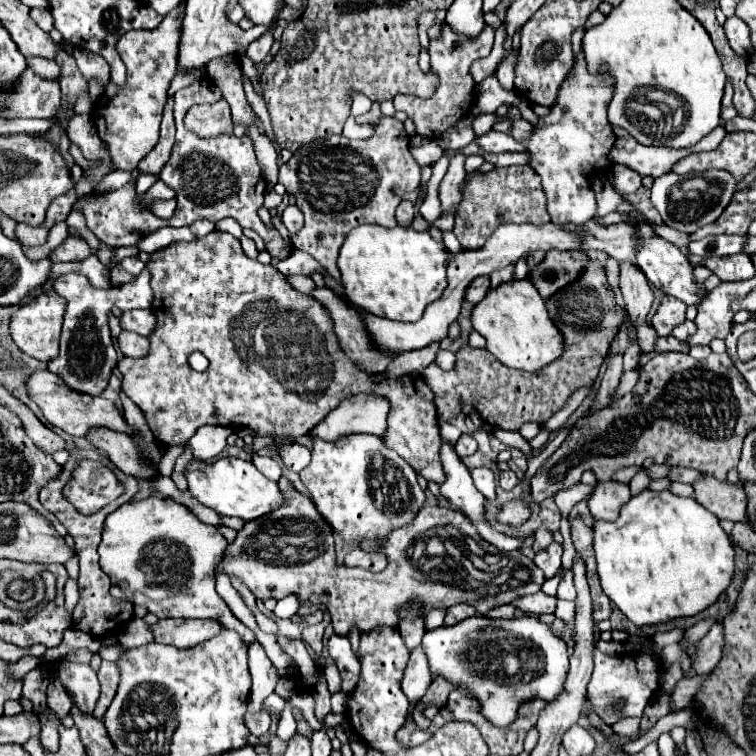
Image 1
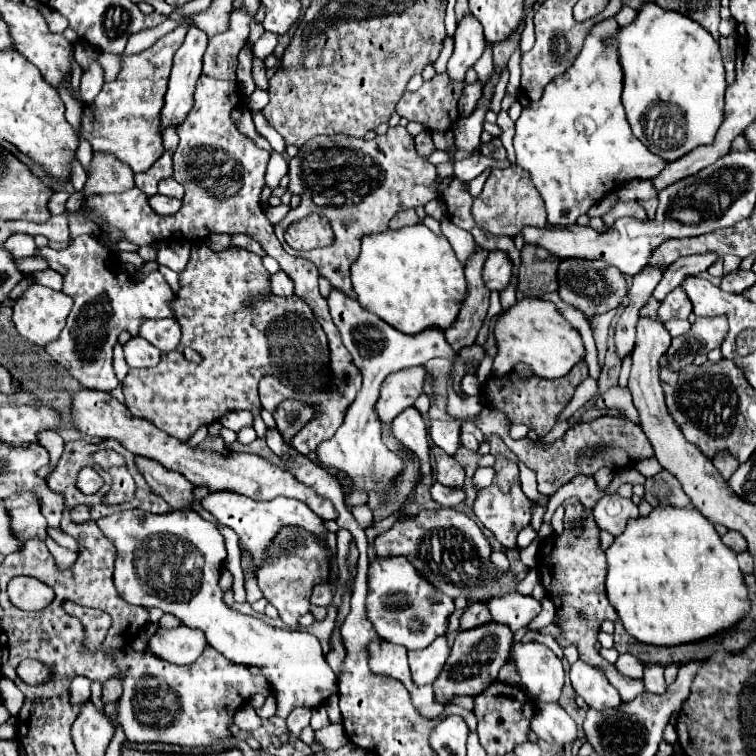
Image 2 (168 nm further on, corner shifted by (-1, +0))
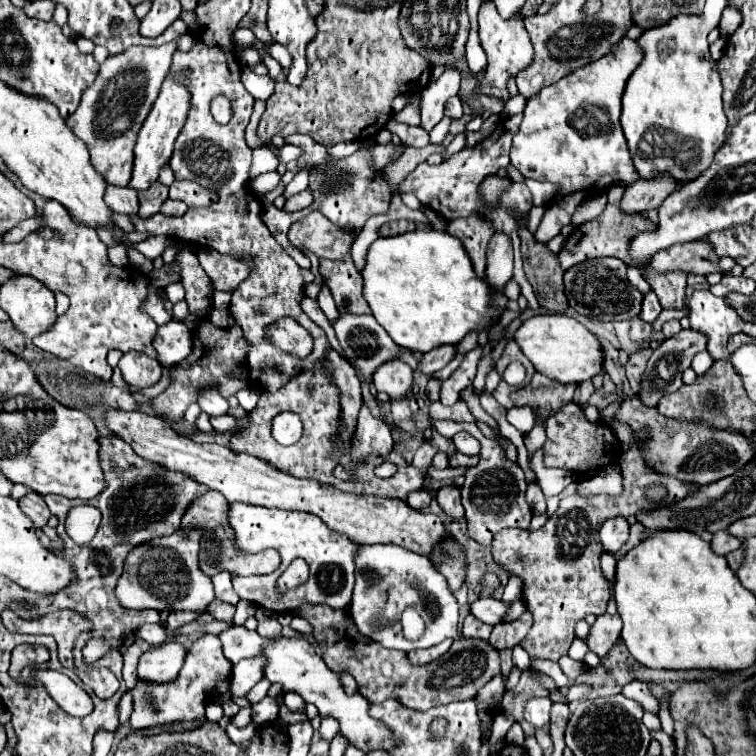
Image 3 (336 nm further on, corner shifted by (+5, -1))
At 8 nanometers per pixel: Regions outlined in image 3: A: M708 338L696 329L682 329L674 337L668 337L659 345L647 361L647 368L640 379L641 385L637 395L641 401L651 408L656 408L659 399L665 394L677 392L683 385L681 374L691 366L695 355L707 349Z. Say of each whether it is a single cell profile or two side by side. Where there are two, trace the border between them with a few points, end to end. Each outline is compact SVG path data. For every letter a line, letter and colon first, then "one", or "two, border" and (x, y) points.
A: one

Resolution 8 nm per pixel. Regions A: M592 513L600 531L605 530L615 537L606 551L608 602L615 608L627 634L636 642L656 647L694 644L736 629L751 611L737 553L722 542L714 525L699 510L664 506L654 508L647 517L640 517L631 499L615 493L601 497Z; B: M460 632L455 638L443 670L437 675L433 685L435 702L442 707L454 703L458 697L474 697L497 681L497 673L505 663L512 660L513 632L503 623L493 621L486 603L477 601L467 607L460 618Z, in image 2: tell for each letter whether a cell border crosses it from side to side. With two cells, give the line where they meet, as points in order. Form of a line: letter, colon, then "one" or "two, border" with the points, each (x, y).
A: two, border (639, 517), (632, 518), (622, 532), (615, 537)
B: two, border (492, 621), (476, 626), (461, 631)

